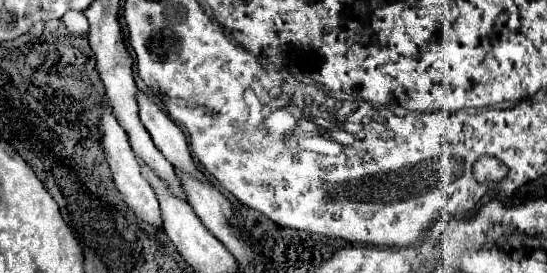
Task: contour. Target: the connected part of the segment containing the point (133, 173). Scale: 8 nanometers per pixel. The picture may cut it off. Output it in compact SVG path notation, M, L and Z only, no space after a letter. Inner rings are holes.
M110 108L102 114L100 118L100 124L98 124L98 130L100 130L100 142L102 142L102 148L104 148L104 154L106 154L106 160L110 164L110 170L112 170L112 178L114 178L114 184L118 188L118 192L122 194L122 200L130 206L130 210L140 218L144 220L146 224L162 230L162 212L160 212L160 204L156 200L156 194L152 190L152 186L146 182L146 178L142 176L142 166L140 162L136 160L132 148L130 148L130 142L126 140L126 132L122 132L120 124L116 124L114 120L114 114L110 112Z

